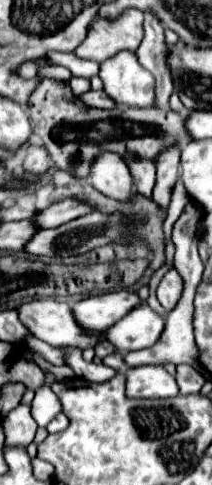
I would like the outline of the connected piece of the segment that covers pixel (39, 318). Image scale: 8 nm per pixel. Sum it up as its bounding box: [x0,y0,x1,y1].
[16,299,96,347]

